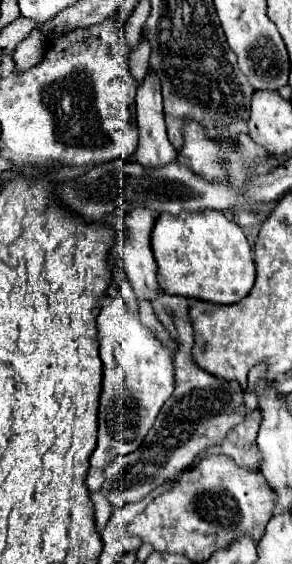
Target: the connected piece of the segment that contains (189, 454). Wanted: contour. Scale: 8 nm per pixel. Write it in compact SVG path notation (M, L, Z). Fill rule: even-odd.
M162 292L152 302L152 308L158 320L170 332L170 336L178 342L178 350L174 356L176 388L160 410L160 416L156 418L152 432L148 432L148 436L144 438L144 444L136 452L120 456L104 470L106 480L102 492L106 494L114 510L122 508L128 502L142 500L156 486L164 484L168 478L188 468L204 448L220 444L224 436L248 414L248 410L242 406L242 388L236 382L214 378L192 362L194 332L188 320L188 300Z

